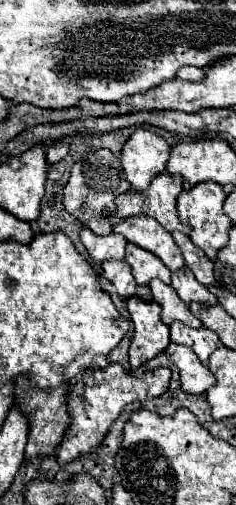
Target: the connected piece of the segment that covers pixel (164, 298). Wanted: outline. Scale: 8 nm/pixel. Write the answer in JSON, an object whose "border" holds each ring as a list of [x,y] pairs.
{"border":[[[152,280],[150,282],[150,290],[154,294],[154,300],[162,308],[160,318],[162,318],[162,322],[166,326],[170,326],[176,320],[186,324],[186,326],[190,326],[190,328],[200,328],[202,326],[200,318],[190,312],[190,308],[178,298],[178,294],[172,290],[172,286],[168,286],[168,284],[160,282],[160,280]]]}

